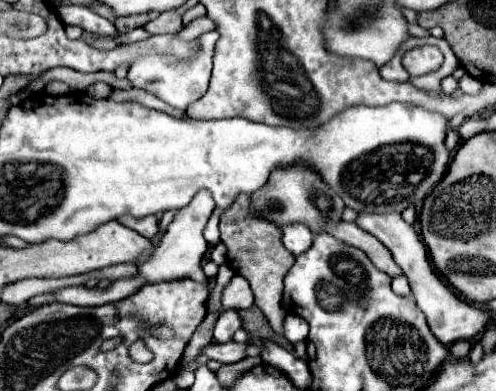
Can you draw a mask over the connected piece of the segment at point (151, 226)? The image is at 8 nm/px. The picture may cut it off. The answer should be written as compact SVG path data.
M126 215L126 217L120 217L118 221L126 227L130 227L130 229L138 231L146 239L154 239L158 235L158 219L154 215L148 215L148 217L142 217L142 219L134 219L134 217Z

